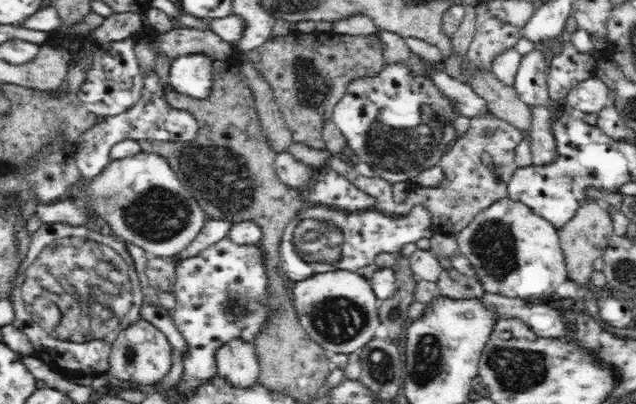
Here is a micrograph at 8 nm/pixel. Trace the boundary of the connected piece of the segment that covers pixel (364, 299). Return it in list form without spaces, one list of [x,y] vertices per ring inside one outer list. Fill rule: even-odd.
[[[329,271],[321,276],[310,276],[308,279],[293,282],[293,305],[296,315],[311,340],[320,344],[325,351],[335,354],[359,352],[375,336],[375,329],[381,325],[378,316],[379,300],[373,292],[370,281],[359,272]]]

